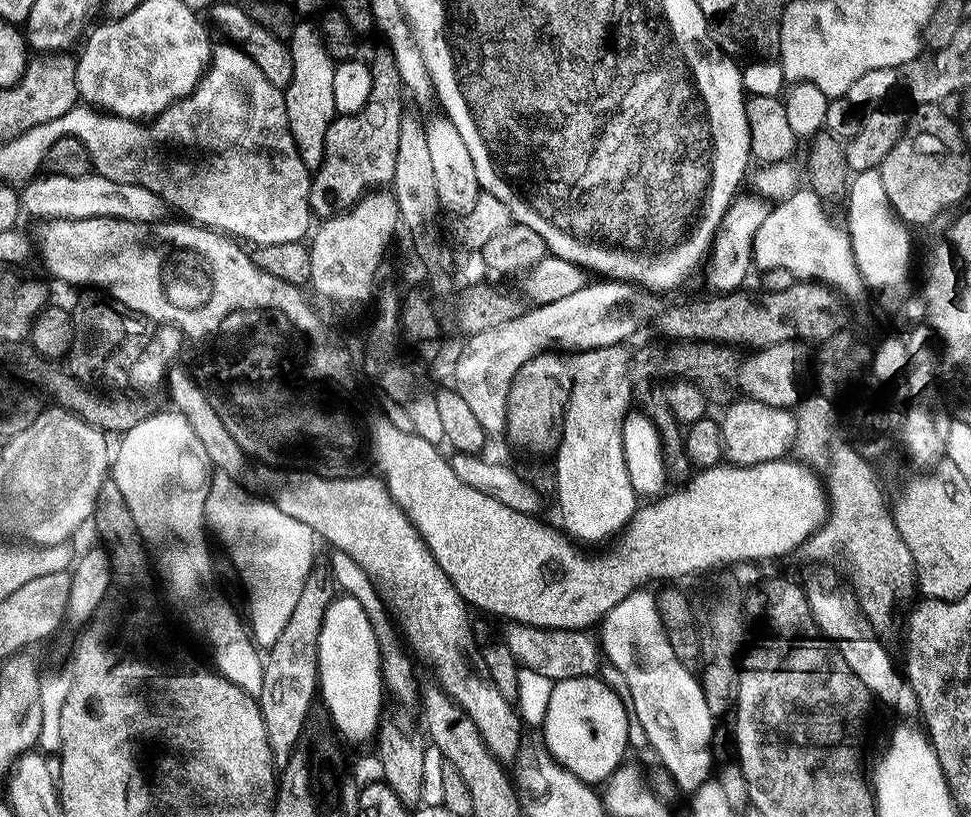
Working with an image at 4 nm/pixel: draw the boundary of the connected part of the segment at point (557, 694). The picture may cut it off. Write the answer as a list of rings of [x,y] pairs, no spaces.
[[[583,676],[561,680],[550,694],[550,706],[542,725],[544,744],[549,748],[545,749],[556,763],[582,782],[603,785],[625,763],[628,720],[630,724],[629,705],[603,678]]]

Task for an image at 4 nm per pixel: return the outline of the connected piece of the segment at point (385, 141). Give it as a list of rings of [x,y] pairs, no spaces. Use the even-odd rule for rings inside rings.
[[[381,46],[376,52],[376,57],[370,60],[370,67],[374,86],[370,86],[370,98],[366,106],[362,106],[362,110],[358,110],[358,114],[353,116],[337,115],[326,134],[326,150],[322,166],[315,169],[312,177],[312,210],[321,221],[352,211],[365,196],[373,190],[387,189],[395,178],[402,122],[406,113],[406,107],[404,107],[406,89],[391,48]]]

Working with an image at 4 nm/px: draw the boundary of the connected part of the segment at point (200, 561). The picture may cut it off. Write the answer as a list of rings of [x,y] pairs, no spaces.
[[[176,410],[169,411],[170,412],[164,412],[162,414],[153,413],[152,415],[149,415],[149,418],[147,418],[146,421],[140,422],[138,426],[135,426],[132,430],[128,431],[128,433],[121,437],[121,440],[119,441],[121,444],[119,448],[117,445],[110,471],[112,475],[112,482],[122,491],[122,496],[126,500],[127,508],[131,512],[132,520],[135,522],[136,529],[139,531],[141,536],[141,540],[144,541],[147,549],[149,550],[153,571],[155,572],[156,570],[169,598],[184,614],[187,622],[192,626],[193,630],[198,633],[200,637],[204,638],[205,642],[210,646],[215,671],[220,673],[221,676],[226,677],[226,679],[234,685],[238,686],[248,696],[255,696],[258,698],[264,685],[265,659],[261,649],[251,637],[251,633],[249,632],[245,621],[243,624],[237,610],[234,608],[233,605],[235,605],[235,603],[226,597],[221,591],[221,588],[218,586],[218,578],[214,572],[214,556],[213,553],[210,554],[210,548],[206,540],[206,534],[208,535],[208,525],[206,521],[205,506],[207,499],[209,498],[210,485],[214,476],[214,467],[209,460],[208,452],[206,452],[205,448],[203,448],[203,446],[196,440],[192,440],[193,433],[187,418]]]

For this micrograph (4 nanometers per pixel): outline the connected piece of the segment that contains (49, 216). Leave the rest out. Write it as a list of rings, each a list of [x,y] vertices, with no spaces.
[[[95,174],[84,177],[45,175],[37,177],[21,191],[21,209],[37,220],[74,220],[106,217],[135,224],[161,223],[168,214],[164,200],[142,186],[118,183]]]

